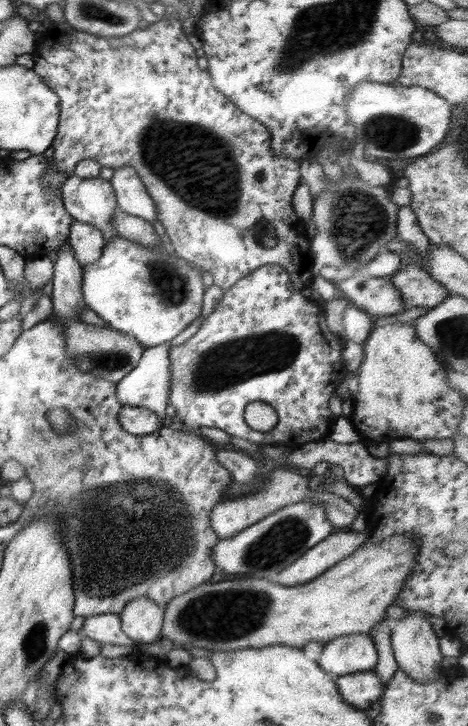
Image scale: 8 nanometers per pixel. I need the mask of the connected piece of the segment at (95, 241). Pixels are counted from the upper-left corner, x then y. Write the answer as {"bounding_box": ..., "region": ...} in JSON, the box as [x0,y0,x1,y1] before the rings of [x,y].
{"bounding_box":[68,219,107,269],"region":[[[75,219],[70,226],[68,236],[68,244],[72,246],[74,256],[83,269],[84,266],[90,266],[100,258],[104,245],[107,243],[98,228]]]}

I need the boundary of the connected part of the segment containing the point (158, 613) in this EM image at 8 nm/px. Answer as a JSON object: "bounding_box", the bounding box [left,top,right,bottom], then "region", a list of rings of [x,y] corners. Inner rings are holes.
{"bounding_box":[120,597,164,643],"region":[[[134,597],[120,612],[121,628],[136,643],[161,638],[164,608],[148,597]]]}

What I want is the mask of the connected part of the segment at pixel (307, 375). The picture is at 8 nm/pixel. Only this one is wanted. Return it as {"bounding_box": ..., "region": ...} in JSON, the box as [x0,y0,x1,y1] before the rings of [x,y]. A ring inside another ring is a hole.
{"bounding_box":[168,265,348,449],"region":[[[264,265],[224,292],[220,305],[202,323],[199,330],[179,347],[170,348],[170,396],[168,404],[176,408],[176,417],[199,433],[200,427],[218,428],[256,444],[286,446],[292,449],[307,442],[328,438],[335,424],[329,406],[333,392],[343,381],[348,370],[342,358],[344,339],[327,326],[325,315],[312,300],[292,287],[286,271],[278,265]],[[262,401],[274,408],[277,424],[273,430],[252,430],[244,421],[249,402]]]}

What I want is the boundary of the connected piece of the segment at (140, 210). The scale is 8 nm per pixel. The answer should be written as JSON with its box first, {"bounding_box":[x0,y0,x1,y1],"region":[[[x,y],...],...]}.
{"bounding_box":[109,166,157,224],"region":[[[130,166],[116,168],[109,181],[113,186],[119,210],[154,224],[154,220],[157,220],[156,207],[136,170]]]}

